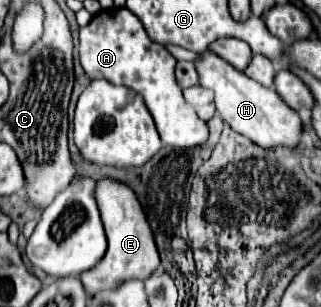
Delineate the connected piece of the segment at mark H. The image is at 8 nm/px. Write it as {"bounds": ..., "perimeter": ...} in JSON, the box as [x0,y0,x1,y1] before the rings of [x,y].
{"bounds":[195,51,303,149],"perimeter":[[[211,51],[203,53],[203,59],[195,63],[199,71],[199,83],[211,91],[215,91],[215,105],[217,111],[223,115],[223,119],[231,125],[233,131],[239,135],[251,139],[263,149],[271,147],[297,147],[299,137],[303,133],[303,121],[297,111],[287,107],[281,97],[275,93],[275,89],[267,89],[259,85],[257,81],[251,81],[247,75],[231,67],[227,61],[217,57]]]}

